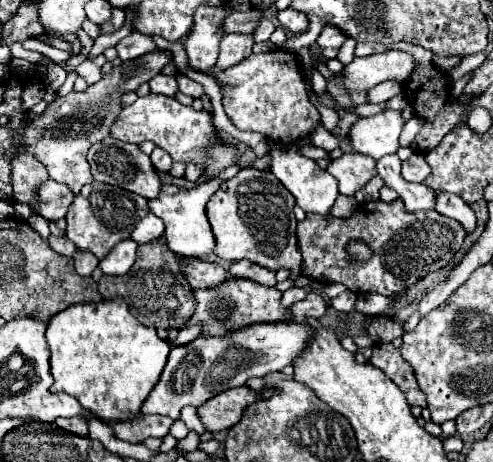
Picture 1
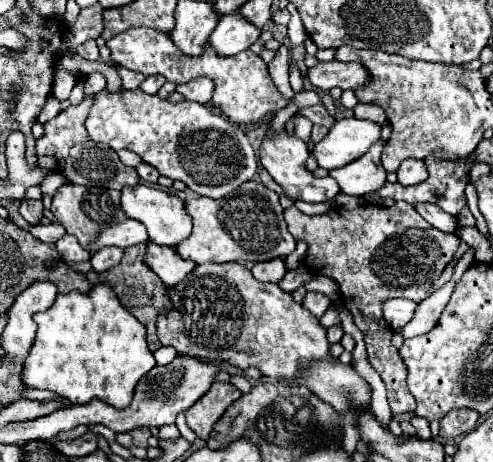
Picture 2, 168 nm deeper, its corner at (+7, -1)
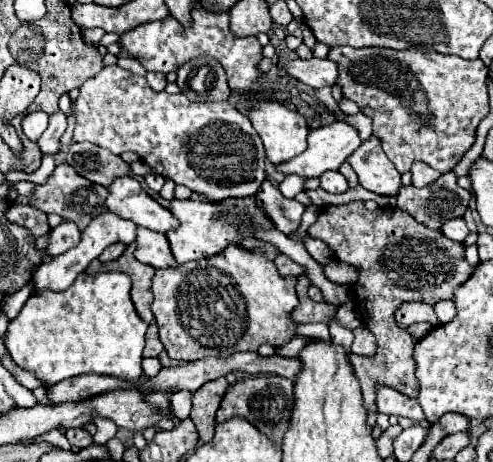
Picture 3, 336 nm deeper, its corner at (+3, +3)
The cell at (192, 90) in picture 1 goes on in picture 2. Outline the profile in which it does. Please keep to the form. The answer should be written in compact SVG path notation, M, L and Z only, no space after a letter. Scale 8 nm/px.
M199 77L193 79L185 85L177 85L177 91L189 99L189 101L197 101L197 103L209 103L211 101L211 93L213 93L213 81L207 77Z

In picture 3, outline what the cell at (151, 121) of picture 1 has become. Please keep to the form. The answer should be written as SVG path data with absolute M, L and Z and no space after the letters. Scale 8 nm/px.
M119 65L103 67L101 73L89 77L79 87L79 97L75 101L75 141L89 141L97 147L105 147L115 155L123 151L133 151L151 165L159 175L173 179L177 185L189 187L193 193L203 193L209 199L223 201L229 197L249 197L255 195L261 181L265 181L265 149L263 141L253 129L247 115L243 115L229 101L219 103L193 103L187 101L183 93L169 95L165 91L153 91L145 77L137 77Z

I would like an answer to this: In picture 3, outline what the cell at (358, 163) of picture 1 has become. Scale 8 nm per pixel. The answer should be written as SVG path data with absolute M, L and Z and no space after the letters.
M373 135L349 155L349 163L359 177L359 185L377 195L397 195L401 187L401 173L387 159L381 141Z

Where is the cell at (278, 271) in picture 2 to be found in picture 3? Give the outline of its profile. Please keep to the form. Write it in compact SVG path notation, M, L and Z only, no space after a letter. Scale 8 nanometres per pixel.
M277 255L273 263L277 265L277 271L279 271L283 277L285 277L285 275L295 275L295 277L305 275L305 267L297 265L297 263L295 263L293 259L289 259L287 255Z

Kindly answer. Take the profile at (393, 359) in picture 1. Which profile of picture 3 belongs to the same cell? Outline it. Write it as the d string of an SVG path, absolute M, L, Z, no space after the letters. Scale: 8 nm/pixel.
M351 201L347 205L329 205L329 207L321 209L317 221L309 227L309 235L315 237L315 239L321 239L323 243L327 243L335 251L335 257L339 261L345 261L345 263L359 269L359 281L351 287L355 297L357 297L355 305L359 307L361 321L377 337L377 355L373 357L373 361L371 361L371 357L357 357L353 353L349 355L349 359L353 363L353 369L355 369L355 375L357 375L357 379L361 383L365 407L367 409L377 409L375 407L375 389L377 389L377 385L387 385L391 389L401 391L407 397L417 397L419 385L417 385L415 361L413 361L413 349L417 345L417 339L413 339L405 327L397 325L395 311L405 301L421 301L421 303L435 305L437 301L453 299L453 291L459 285L463 285L463 281L469 279L473 275L473 269L475 269L469 263L465 263L463 245L447 239L441 231L431 231L425 225L413 221L413 217L409 217L401 209L383 209L383 207L379 207L375 211L369 211L369 209L365 209L363 201Z

